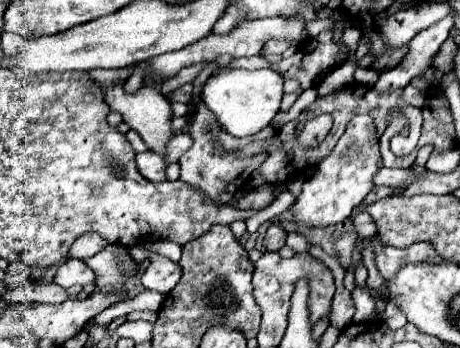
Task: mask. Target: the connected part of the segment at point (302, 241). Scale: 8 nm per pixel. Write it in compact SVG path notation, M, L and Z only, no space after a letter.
M292 232L288 233L285 244L296 253L302 253L303 251L307 251L307 246L310 243L304 235Z

